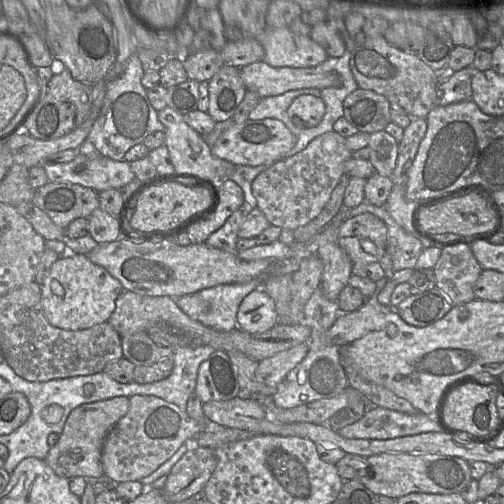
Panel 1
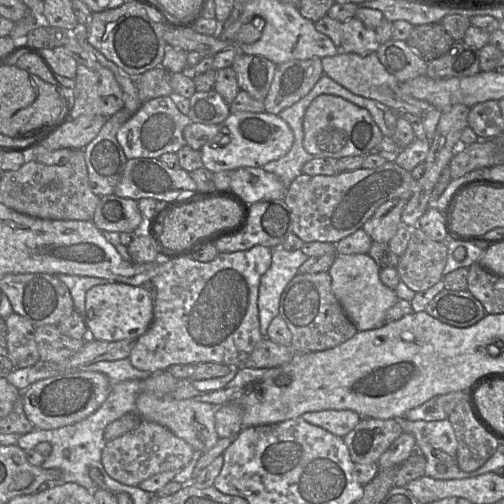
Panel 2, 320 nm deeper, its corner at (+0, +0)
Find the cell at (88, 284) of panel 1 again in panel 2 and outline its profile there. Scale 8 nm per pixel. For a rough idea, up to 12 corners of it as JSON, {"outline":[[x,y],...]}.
{"outline":[[112,282],[85,296],[94,340],[136,341],[154,301],[142,286]]}

